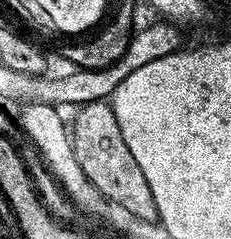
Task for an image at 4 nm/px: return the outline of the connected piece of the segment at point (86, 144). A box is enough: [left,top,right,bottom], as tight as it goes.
[71,100,158,221]

